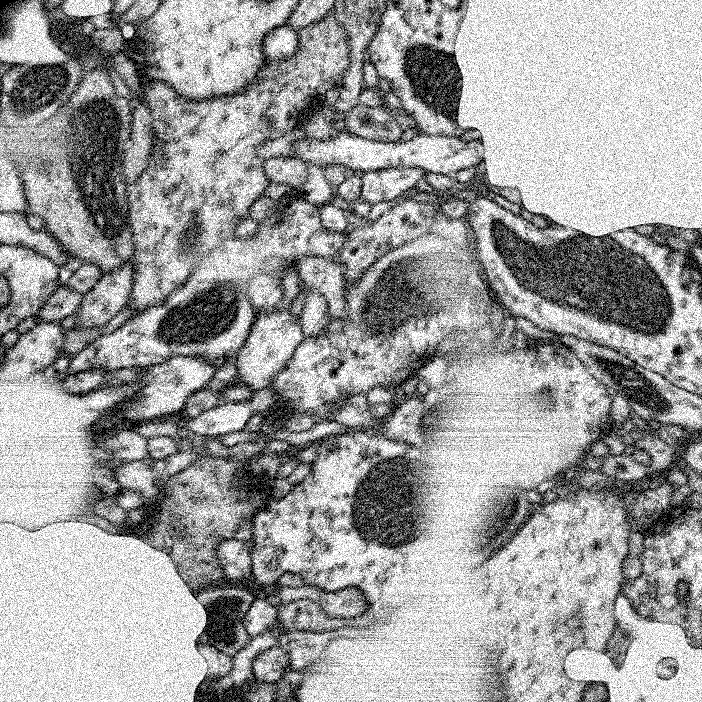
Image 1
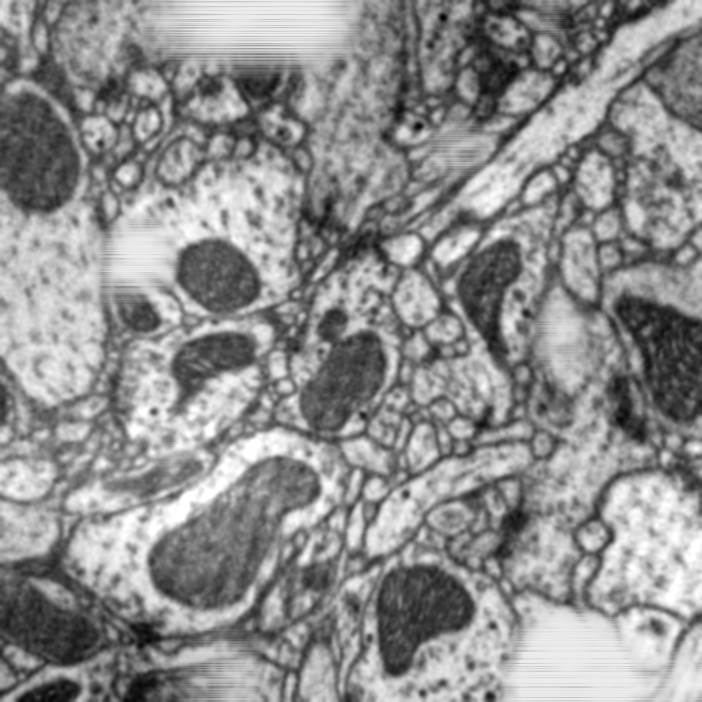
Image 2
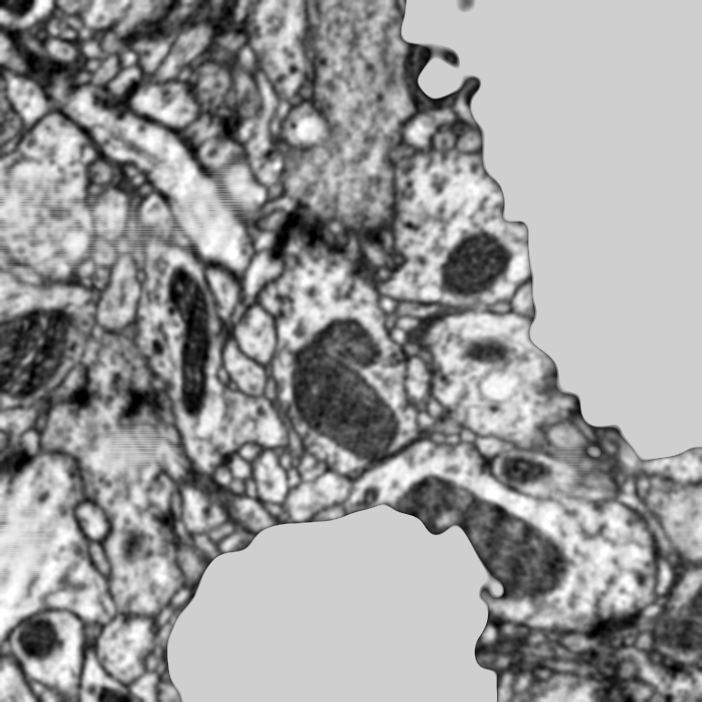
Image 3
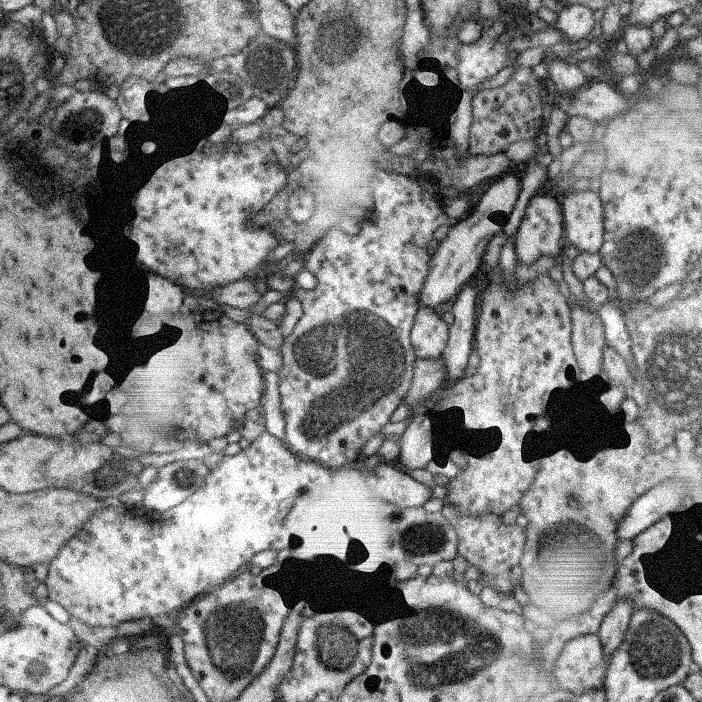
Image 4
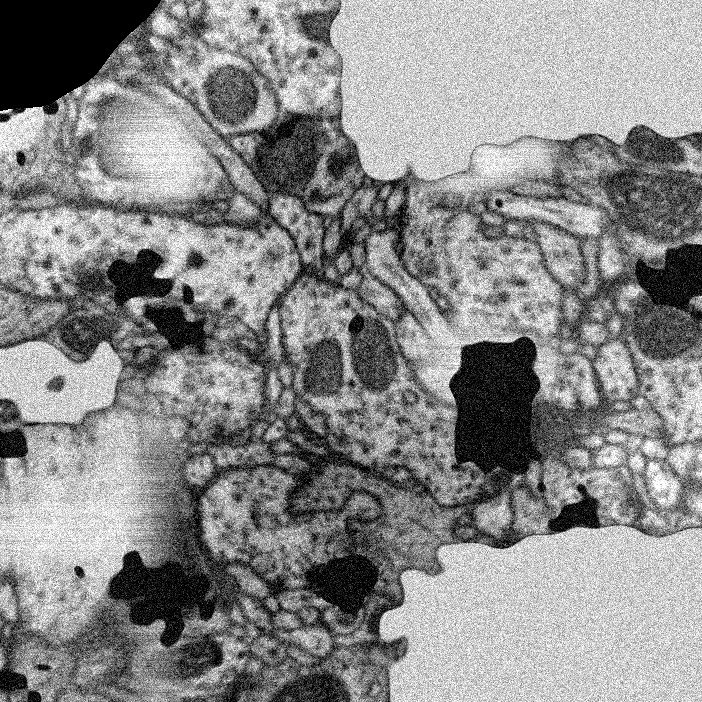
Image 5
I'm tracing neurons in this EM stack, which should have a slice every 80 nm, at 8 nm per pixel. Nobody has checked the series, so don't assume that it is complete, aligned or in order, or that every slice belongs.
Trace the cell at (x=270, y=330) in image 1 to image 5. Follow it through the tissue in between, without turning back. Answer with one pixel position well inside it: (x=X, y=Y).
(x=414, y=345)

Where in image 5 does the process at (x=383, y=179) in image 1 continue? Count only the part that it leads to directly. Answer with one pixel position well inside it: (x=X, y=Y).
(x=380, y=256)

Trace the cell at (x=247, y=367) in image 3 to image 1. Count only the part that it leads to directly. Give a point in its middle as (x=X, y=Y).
(x=265, y=293)

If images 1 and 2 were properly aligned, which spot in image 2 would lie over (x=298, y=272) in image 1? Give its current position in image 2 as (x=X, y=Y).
(x=438, y=353)

